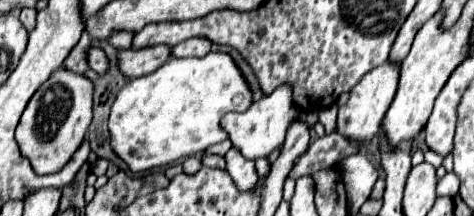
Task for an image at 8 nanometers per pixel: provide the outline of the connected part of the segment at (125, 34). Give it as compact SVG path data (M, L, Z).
M119 31L119 33L113 33L109 37L109 43L117 49L129 49L133 45L133 33L129 31Z

